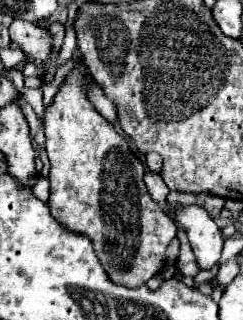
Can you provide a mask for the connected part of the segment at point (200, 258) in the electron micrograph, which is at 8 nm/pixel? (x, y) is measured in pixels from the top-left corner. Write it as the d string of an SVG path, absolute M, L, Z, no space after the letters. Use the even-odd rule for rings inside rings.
M169 205L173 221L187 233L191 249L201 269L209 269L219 263L223 235L213 217L199 205Z

